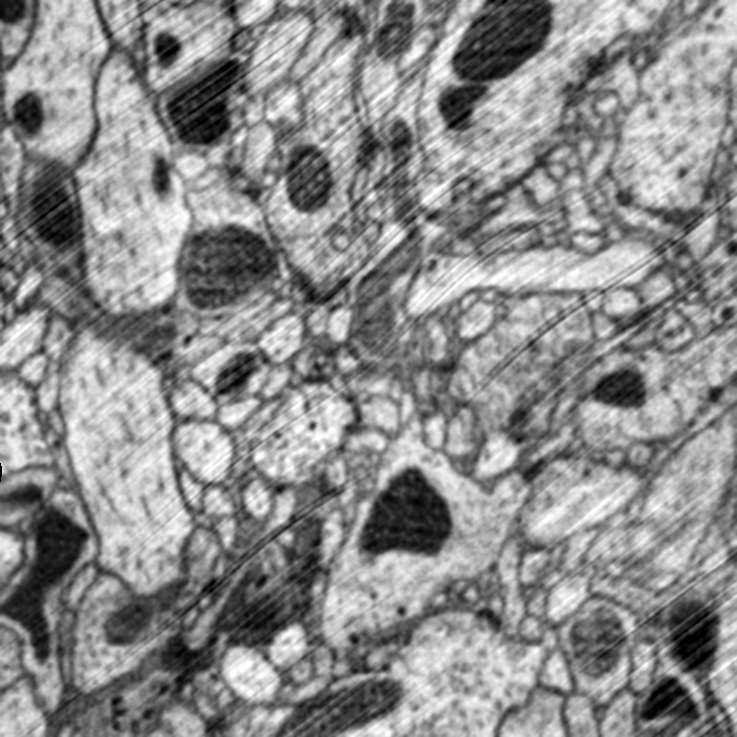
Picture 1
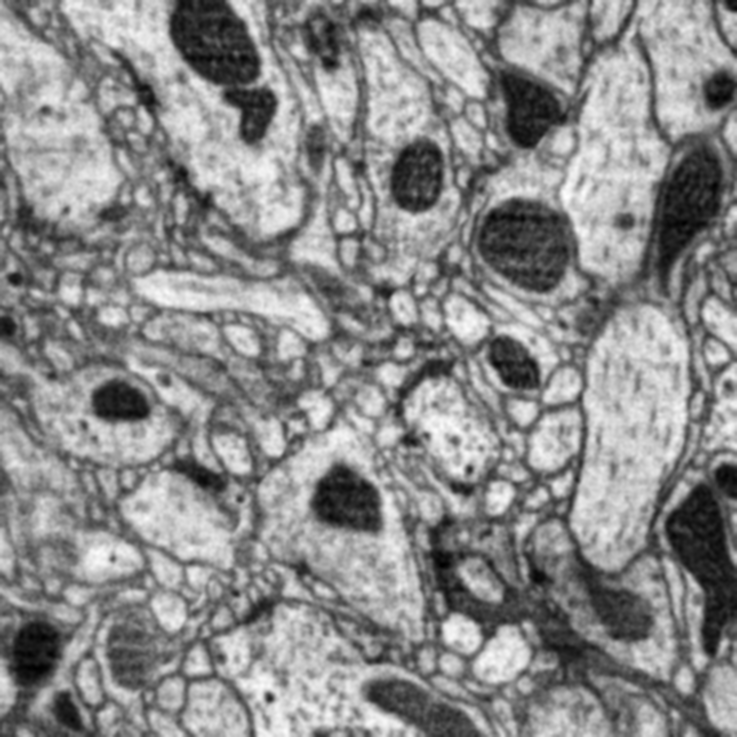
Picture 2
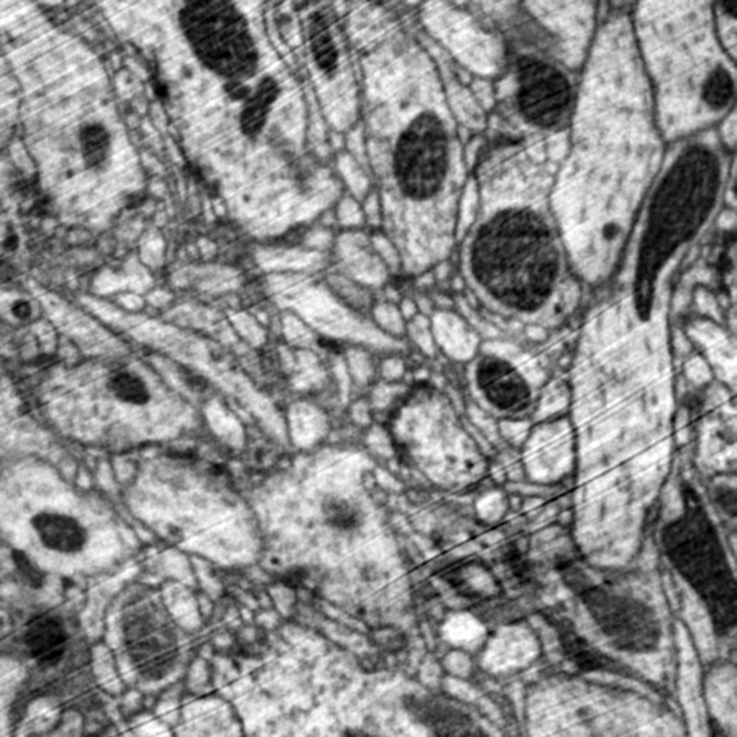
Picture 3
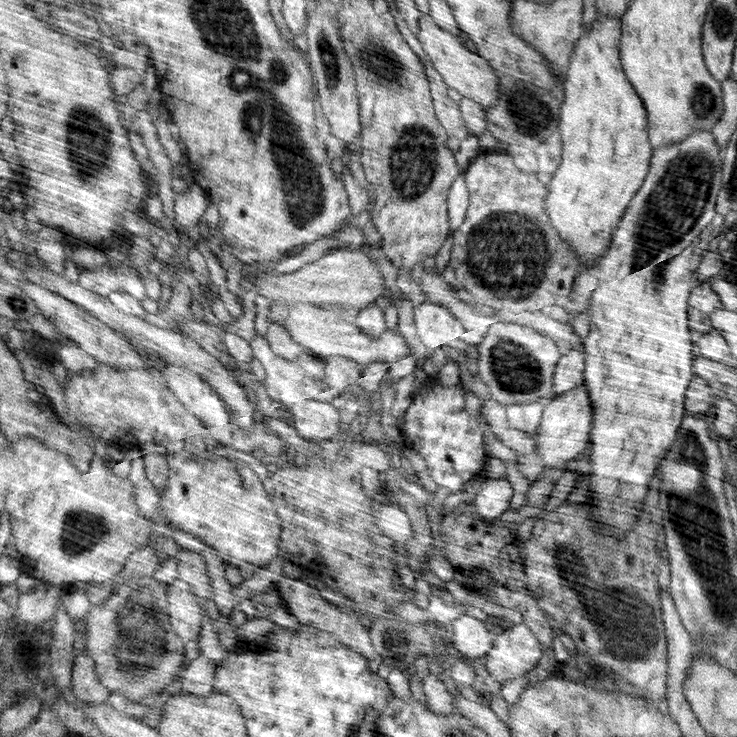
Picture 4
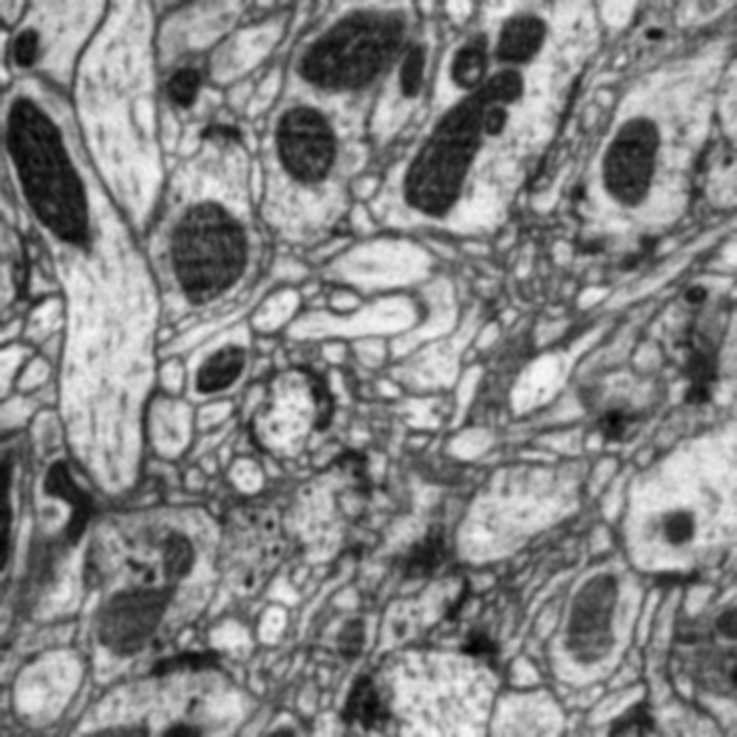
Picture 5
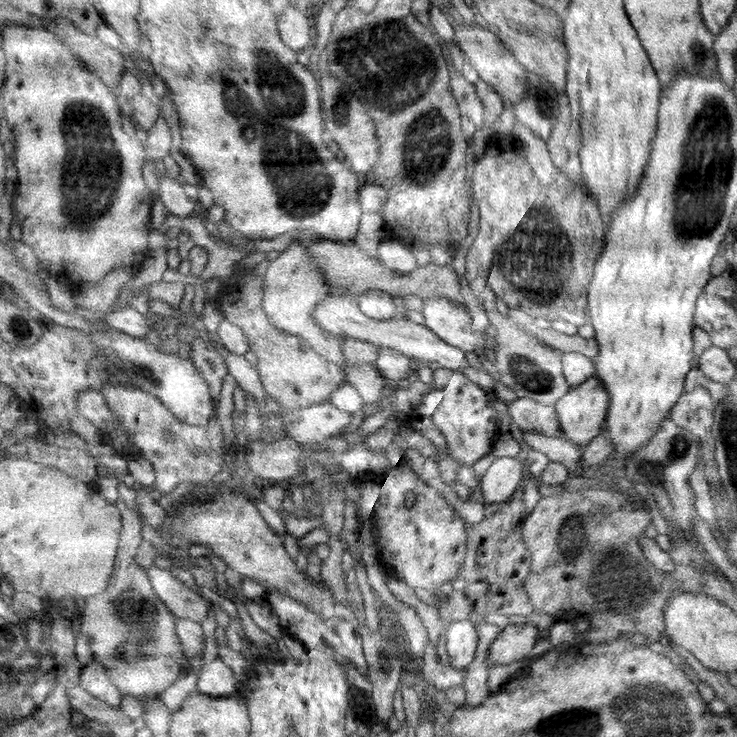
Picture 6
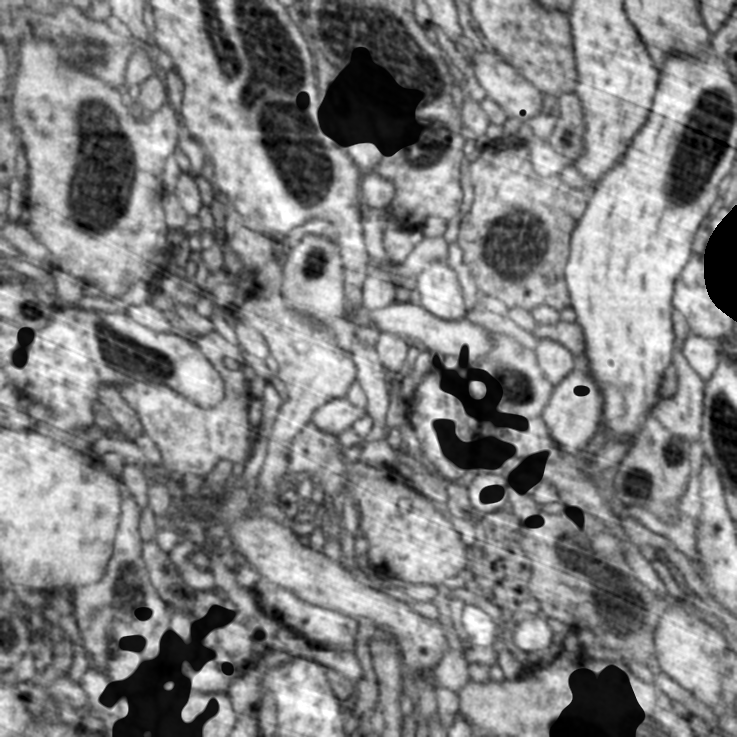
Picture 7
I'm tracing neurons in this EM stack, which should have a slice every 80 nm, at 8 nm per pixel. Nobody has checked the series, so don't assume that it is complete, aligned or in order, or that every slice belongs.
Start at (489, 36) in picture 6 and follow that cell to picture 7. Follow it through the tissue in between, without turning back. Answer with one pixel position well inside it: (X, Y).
(504, 84)

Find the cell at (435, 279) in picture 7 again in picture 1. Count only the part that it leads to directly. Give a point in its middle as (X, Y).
(280, 341)

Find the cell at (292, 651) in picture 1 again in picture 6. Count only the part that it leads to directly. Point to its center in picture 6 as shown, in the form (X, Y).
(461, 640)

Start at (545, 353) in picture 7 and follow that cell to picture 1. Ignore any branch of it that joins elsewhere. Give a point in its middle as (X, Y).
(188, 403)

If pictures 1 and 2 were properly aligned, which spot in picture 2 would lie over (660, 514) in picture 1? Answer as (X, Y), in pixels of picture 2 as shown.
(80, 533)

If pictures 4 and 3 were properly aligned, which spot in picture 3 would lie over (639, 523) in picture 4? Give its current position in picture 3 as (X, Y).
(633, 542)

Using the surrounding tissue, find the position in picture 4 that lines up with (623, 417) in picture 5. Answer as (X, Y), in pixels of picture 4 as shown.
(119, 429)

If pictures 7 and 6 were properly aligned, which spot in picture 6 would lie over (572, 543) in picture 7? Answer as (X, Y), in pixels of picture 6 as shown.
(575, 522)

